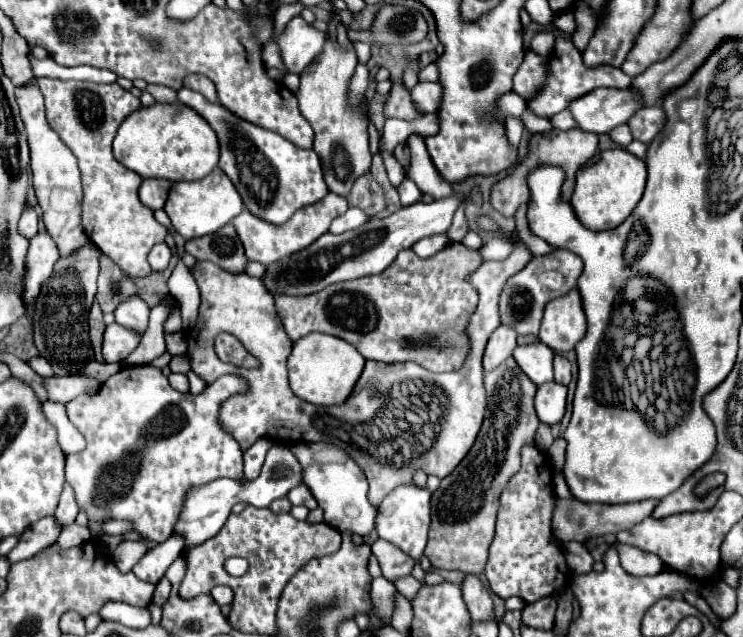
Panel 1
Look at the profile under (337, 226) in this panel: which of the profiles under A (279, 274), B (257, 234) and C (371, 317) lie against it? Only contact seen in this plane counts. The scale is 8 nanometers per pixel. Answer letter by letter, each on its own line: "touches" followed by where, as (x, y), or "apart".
A: touches (350, 230)
B: touches (335, 217)
C: apart

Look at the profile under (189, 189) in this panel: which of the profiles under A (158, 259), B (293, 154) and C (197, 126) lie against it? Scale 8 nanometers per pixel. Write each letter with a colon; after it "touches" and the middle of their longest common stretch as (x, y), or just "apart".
A: apart
B: touches (233, 185)
C: touches (195, 179)

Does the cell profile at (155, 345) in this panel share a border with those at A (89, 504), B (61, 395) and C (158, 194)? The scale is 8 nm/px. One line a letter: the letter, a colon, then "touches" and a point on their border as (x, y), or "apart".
A: touches (137, 364)
B: apart
C: apart

